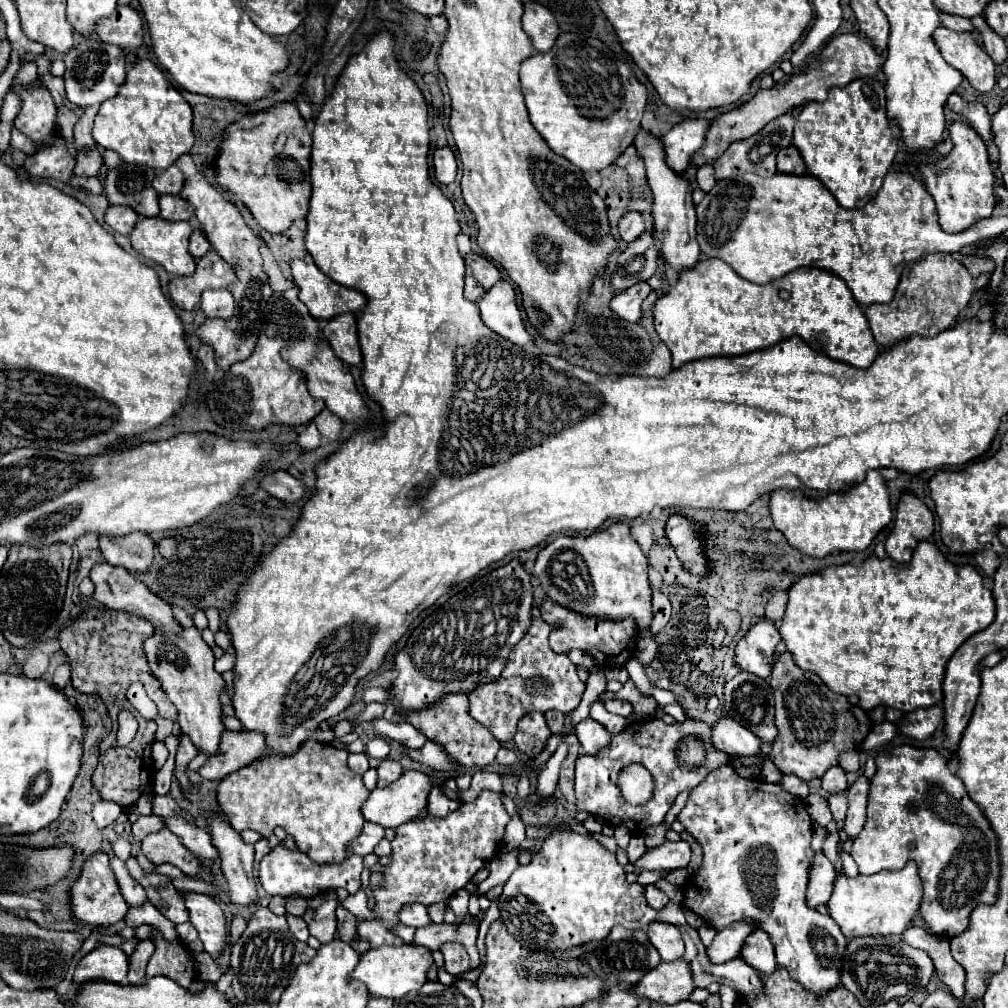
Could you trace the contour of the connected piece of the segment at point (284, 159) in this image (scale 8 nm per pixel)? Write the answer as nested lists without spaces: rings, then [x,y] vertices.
[[[281,102],[261,114],[247,114],[225,130],[221,154],[217,158],[217,182],[239,198],[267,232],[285,232],[293,220],[305,218],[311,196],[311,134],[293,102]]]

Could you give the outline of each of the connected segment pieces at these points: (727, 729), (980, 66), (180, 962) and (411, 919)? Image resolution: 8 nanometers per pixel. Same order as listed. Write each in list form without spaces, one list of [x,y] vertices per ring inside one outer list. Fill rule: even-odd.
[[[721,716],[713,724],[711,746],[727,754],[753,756],[755,752],[759,752],[761,740],[753,732],[749,732],[745,726],[741,726],[737,720],[731,720],[729,716]]]
[[[941,26],[933,32],[933,40],[941,56],[955,66],[975,90],[989,92],[995,86],[995,62],[977,44],[973,34],[951,32]]]
[[[153,928],[151,942],[155,944],[155,952],[149,958],[147,964],[147,978],[151,976],[167,976],[175,980],[179,986],[189,988],[189,984],[195,980],[195,962],[189,954],[189,948],[181,940],[165,940],[163,934]]]
[[[407,904],[405,908],[401,908],[399,912],[399,920],[405,926],[427,926],[429,924],[429,916],[427,916],[427,908],[423,904]]]

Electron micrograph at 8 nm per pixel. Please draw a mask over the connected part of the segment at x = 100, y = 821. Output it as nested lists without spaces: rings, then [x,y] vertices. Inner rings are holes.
[[[99,798],[93,806],[93,820],[95,820],[97,828],[105,828],[105,826],[113,824],[119,814],[121,814],[121,806],[115,802],[103,800],[103,798]]]

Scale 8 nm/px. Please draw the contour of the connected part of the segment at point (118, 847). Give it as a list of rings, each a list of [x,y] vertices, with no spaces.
[[[122,836],[118,837],[114,844],[114,853],[120,859],[128,859],[131,855],[131,845]]]

